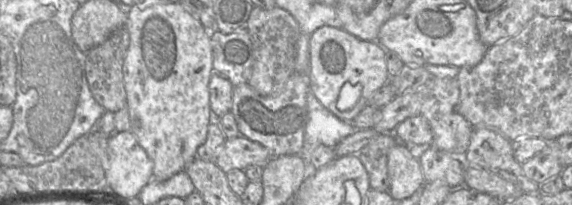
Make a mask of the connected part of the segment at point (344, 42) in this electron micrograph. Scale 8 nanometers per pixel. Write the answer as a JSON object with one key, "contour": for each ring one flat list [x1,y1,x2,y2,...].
{"contour":[[331,26,320,27,310,35,310,90,341,120,353,122,371,95,390,79,386,51,377,41,364,41]]}

